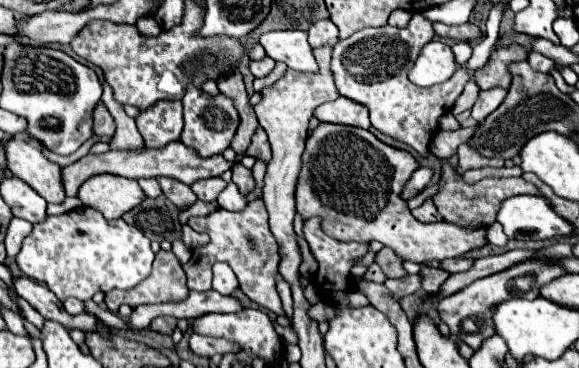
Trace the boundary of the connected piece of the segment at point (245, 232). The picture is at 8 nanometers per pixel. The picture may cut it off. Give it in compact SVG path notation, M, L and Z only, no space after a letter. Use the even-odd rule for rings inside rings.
M262 198L252 200L248 208L242 212L230 212L230 210L218 208L210 216L190 218L188 224L196 232L206 232L210 236L210 242L206 246L194 248L192 258L184 264L190 290L210 290L212 288L212 266L216 262L228 262L240 282L242 292L250 300L254 300L256 304L260 304L262 308L268 308L270 312L278 316L286 316L282 310L282 300L276 292L278 248L268 228L268 212L266 212L266 204Z

